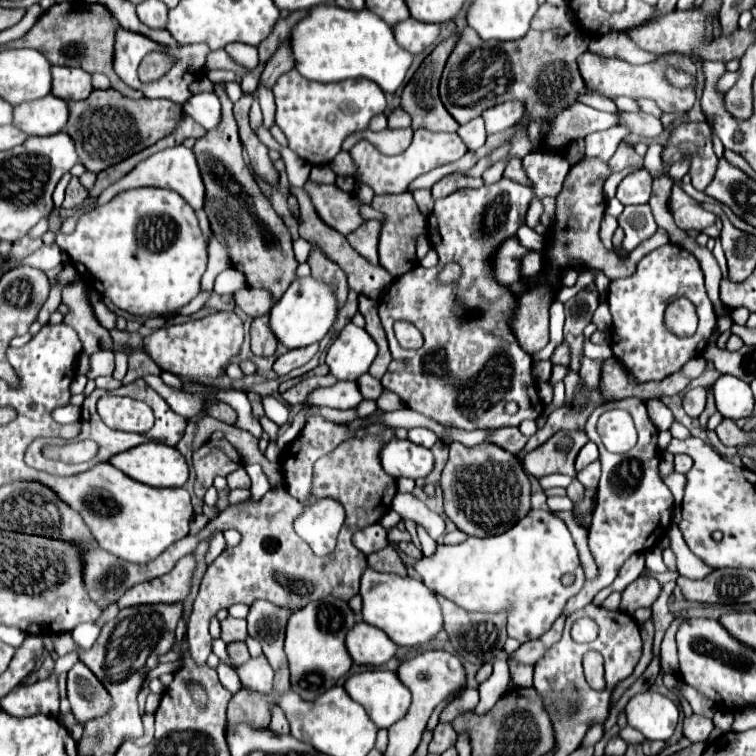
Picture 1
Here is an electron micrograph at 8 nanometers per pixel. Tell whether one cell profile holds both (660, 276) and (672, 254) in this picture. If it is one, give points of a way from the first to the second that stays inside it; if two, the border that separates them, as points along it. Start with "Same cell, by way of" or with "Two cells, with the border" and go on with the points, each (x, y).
Same cell, by way of (668, 264)

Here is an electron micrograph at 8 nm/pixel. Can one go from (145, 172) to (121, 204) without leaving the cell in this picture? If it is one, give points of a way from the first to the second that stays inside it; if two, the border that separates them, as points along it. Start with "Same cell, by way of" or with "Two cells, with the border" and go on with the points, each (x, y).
Two cells, with the border (95, 206), (105, 205), (114, 199), (116, 195), (130, 189), (153, 187), (176, 191), (197, 212)

